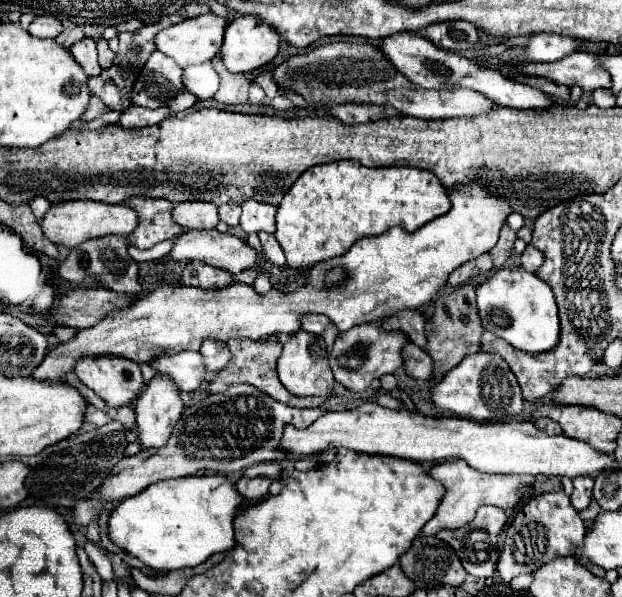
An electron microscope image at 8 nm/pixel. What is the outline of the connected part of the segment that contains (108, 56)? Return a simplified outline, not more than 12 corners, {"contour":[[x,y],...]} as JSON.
{"contour":[[105,39],[97,41],[99,65],[109,69],[115,53],[109,49]]}

